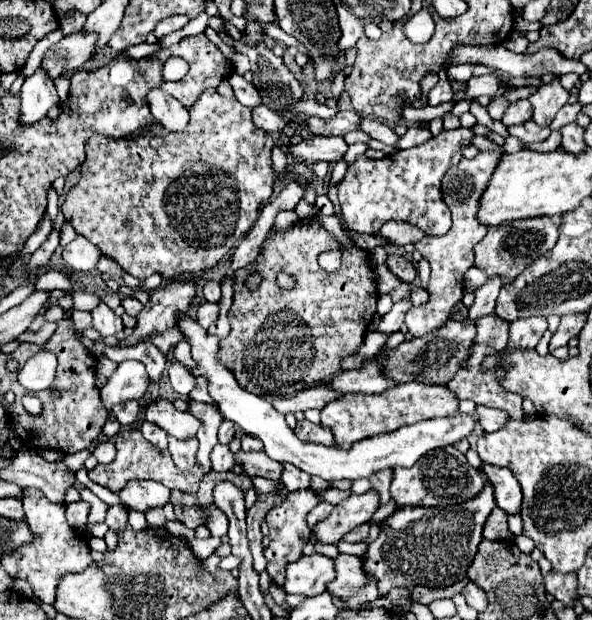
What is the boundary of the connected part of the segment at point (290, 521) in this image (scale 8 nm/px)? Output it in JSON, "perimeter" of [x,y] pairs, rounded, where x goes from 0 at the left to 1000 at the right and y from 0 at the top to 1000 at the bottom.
{"perimeter":[[[510,789],[510,792],[497,792],[497,795],[483,795],[480,808],[473,815],[466,815],[463,821],[453,824],[449,831],[449,844],[456,850],[456,879],[453,885],[446,885],[446,898],[453,905],[453,924],[459,931],[459,937],[476,947],[480,944],[480,927],[483,927],[483,911],[500,905],[510,895],[514,879],[527,869],[527,856],[517,847],[517,831],[537,815],[537,798],[527,789]]]}

